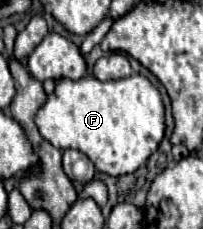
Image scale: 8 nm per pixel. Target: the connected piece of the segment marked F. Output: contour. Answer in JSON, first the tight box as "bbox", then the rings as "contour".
{"bbox":[35,74,165,176],"contour":[[[141,74],[109,82],[99,82],[91,76],[77,82],[63,78],[57,82],[55,92],[47,96],[35,122],[41,136],[53,146],[79,150],[99,172],[123,176],[145,166],[149,156],[157,152],[165,136],[165,106],[159,90]]]}

